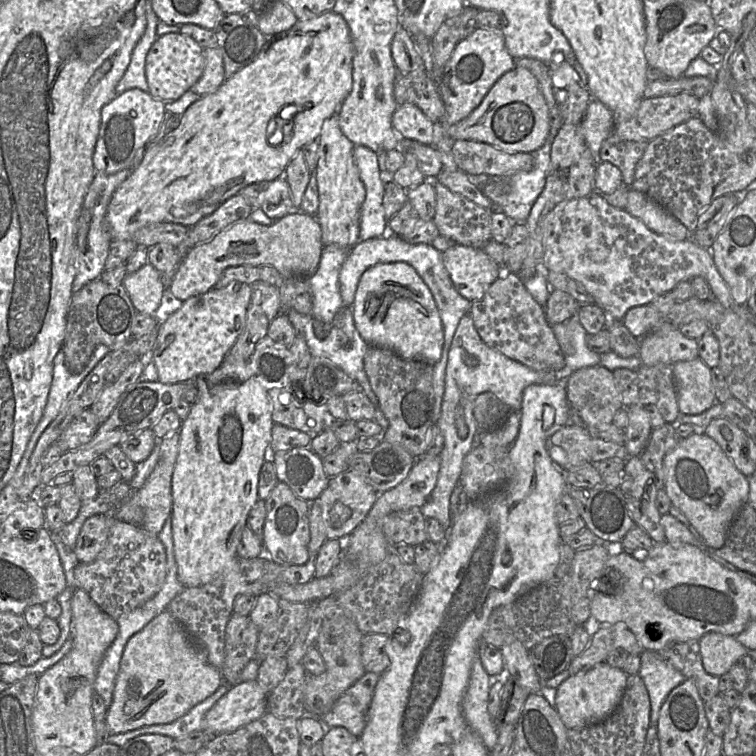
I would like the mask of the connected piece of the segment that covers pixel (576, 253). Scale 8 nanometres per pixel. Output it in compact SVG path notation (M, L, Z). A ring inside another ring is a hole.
M597 190L585 197L560 202L548 213L543 221L543 247L542 267L547 271L563 273L581 283L593 296L595 304L606 312L610 320L623 321L630 308L650 304L661 294L671 292L681 281L690 281L696 276L707 281L713 298L725 308L752 320L747 306L737 304L732 298L708 249L698 246L690 238L674 241L655 233L625 209L610 205Z

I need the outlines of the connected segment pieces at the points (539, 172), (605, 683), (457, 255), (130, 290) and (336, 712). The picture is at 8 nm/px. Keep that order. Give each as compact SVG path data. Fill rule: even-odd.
M549 135L545 143L535 152L533 152L534 156L534 167L530 171L519 171L514 174L511 174L509 176L499 176L499 177L506 177L508 179L509 185L510 185L510 191L506 193L505 195L499 196L494 198L494 207L499 210L502 213L504 213L513 223L520 223L525 222L530 215L531 209L536 202L539 195L542 193L545 184L546 184L546 178L550 167L551 162L551 147L555 136Z
M602 662L565 679L557 687L555 708L566 727L582 728L608 719L622 700L627 678L628 674L623 669Z
M454 244L443 253L443 263L458 293L470 302L480 300L504 269L483 248Z
M146 263L134 273L127 273L122 282L138 313L161 316L161 299L165 289L163 275Z
M366 672L365 675L366 679L372 680L372 685L368 686L358 680L353 687L347 689L337 699L332 709L320 718L326 727L344 727L356 737L362 733L373 693L380 678L379 674L373 672Z

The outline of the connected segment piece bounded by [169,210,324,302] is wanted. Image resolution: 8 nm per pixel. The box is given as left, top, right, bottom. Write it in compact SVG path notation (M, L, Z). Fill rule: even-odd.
M300 210L291 211L270 226L243 219L191 249L177 266L169 289L176 299L184 302L214 288L225 269L242 265L269 265L284 278L310 277L318 268L323 247L322 230L316 217Z

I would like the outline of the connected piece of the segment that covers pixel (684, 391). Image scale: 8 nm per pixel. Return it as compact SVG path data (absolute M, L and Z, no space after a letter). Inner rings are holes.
M699 357L673 365L673 376L680 413L698 415L716 404L711 368Z

